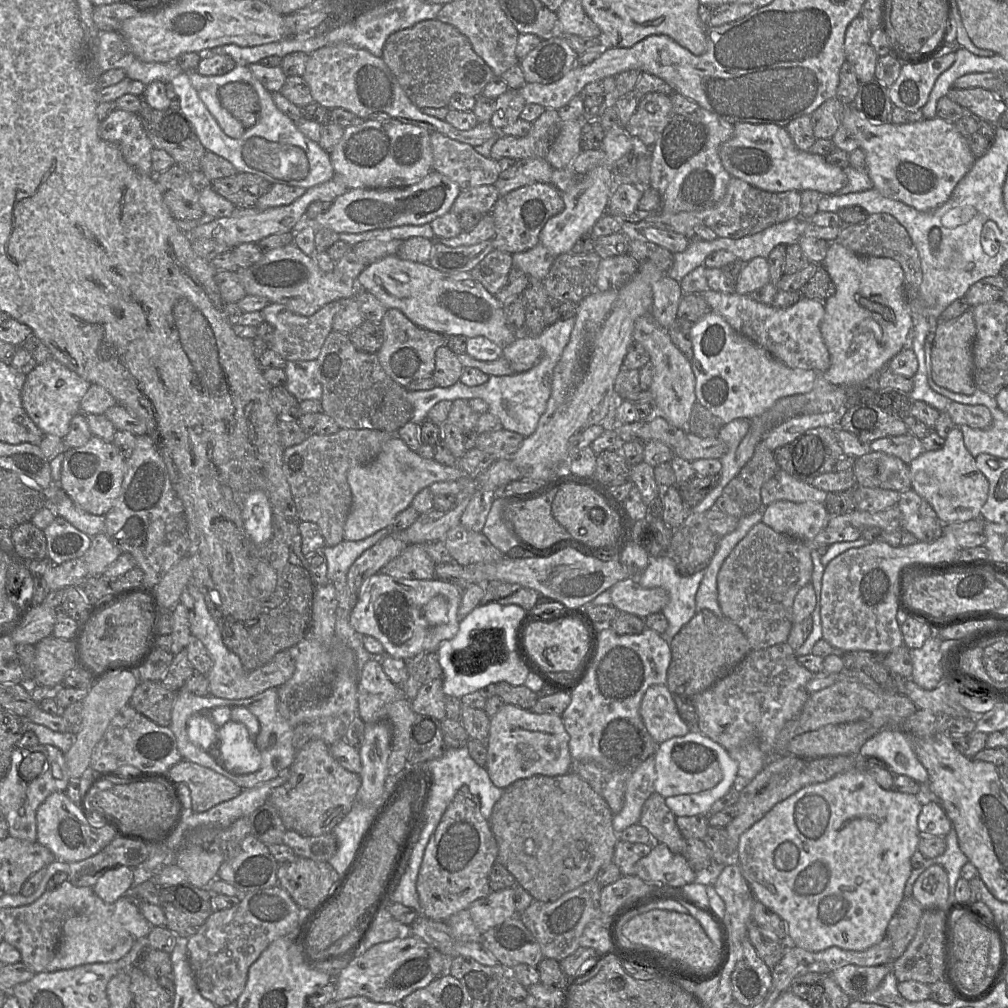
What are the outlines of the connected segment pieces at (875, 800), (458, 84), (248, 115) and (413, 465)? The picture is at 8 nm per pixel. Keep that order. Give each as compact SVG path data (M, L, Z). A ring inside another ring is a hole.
M866 771L839 774L825 782L807 785L777 803L761 820L740 836L735 862L739 864L755 899L786 922L789 944L811 952L823 951L833 946L844 950L864 951L883 940L888 924L904 898L905 885L913 870L911 857L917 850L920 839L918 816L922 807L916 795L885 790Z
M438 19L424 20L391 34L384 45L382 59L411 102L420 109L449 107L455 93L477 97L495 77L475 53L469 39L456 27Z
M231 81L217 90L220 105L235 117L245 129L260 118L260 101L256 90L247 82Z
M393 435L382 447L376 458L366 465L356 466L348 471L347 479L352 492L352 505L344 527L344 540L365 539L388 526L396 515L412 504L415 495L435 482L459 480L463 472L458 467L445 466L435 459L424 459L412 451L397 435Z

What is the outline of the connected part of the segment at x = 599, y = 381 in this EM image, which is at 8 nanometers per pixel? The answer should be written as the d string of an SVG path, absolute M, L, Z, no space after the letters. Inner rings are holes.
M652 261L640 263L636 274L625 285L608 291L593 291L585 297L578 306L575 324L567 346L553 370L551 395L547 406L541 415L536 430L524 437L515 453L510 456L511 462L524 471L523 477L543 479L543 483L535 488L540 489L567 470L568 449L574 445L574 437L587 427L594 424L616 425L614 409L617 403L614 383L633 339L634 324L638 317L650 313L653 303L653 285L664 276Z

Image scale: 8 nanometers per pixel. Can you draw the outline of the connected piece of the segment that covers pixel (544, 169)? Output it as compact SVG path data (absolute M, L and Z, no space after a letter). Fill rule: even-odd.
M544 158L517 160L513 166L502 171L494 183L499 196L537 182L550 183L554 168Z

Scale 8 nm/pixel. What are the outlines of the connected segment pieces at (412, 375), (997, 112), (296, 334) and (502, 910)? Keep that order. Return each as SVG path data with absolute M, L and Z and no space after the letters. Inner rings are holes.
M395 308L387 310L382 326L384 343L377 356L384 372L405 388L414 380L431 377L435 369L436 351L446 344L446 336L417 326Z
M953 86L947 96L974 116L993 125L999 125L1006 110L1003 100L995 92L984 88L959 89Z
M332 301L311 316L293 313L287 307L278 303L269 303L262 311L264 321L274 328L274 335L269 348L273 349L286 361L317 360L321 348L332 331L334 316L339 308L339 301Z
M514 888L491 891L487 897L472 902L468 910L475 926L484 933L517 915L514 905Z

